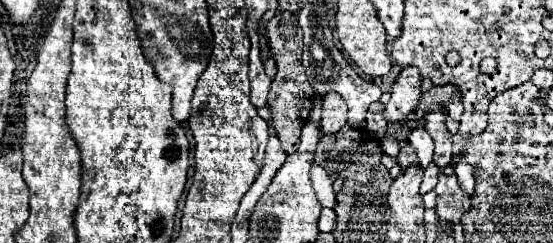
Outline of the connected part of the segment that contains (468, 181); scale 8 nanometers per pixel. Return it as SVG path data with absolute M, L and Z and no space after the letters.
M461 160L461 162L455 164L455 176L457 176L459 186L463 188L463 192L471 198L475 194L475 178L473 178L471 166L465 160Z

